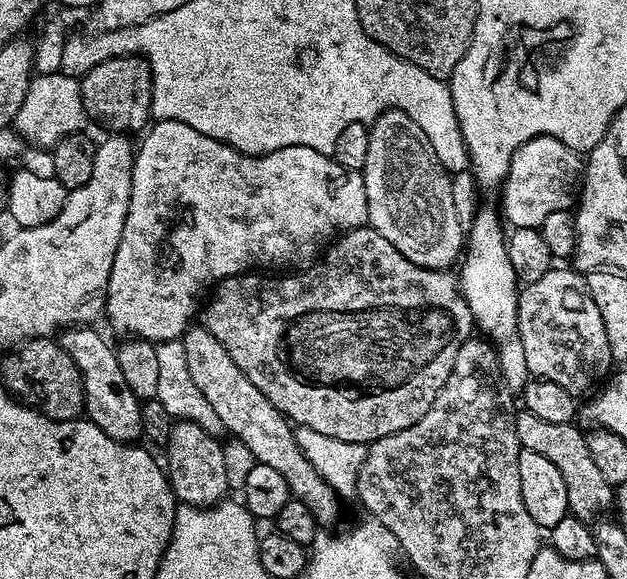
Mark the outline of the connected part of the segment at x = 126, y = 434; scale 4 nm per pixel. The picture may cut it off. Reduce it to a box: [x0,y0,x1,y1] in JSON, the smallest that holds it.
[57,325,143,443]

